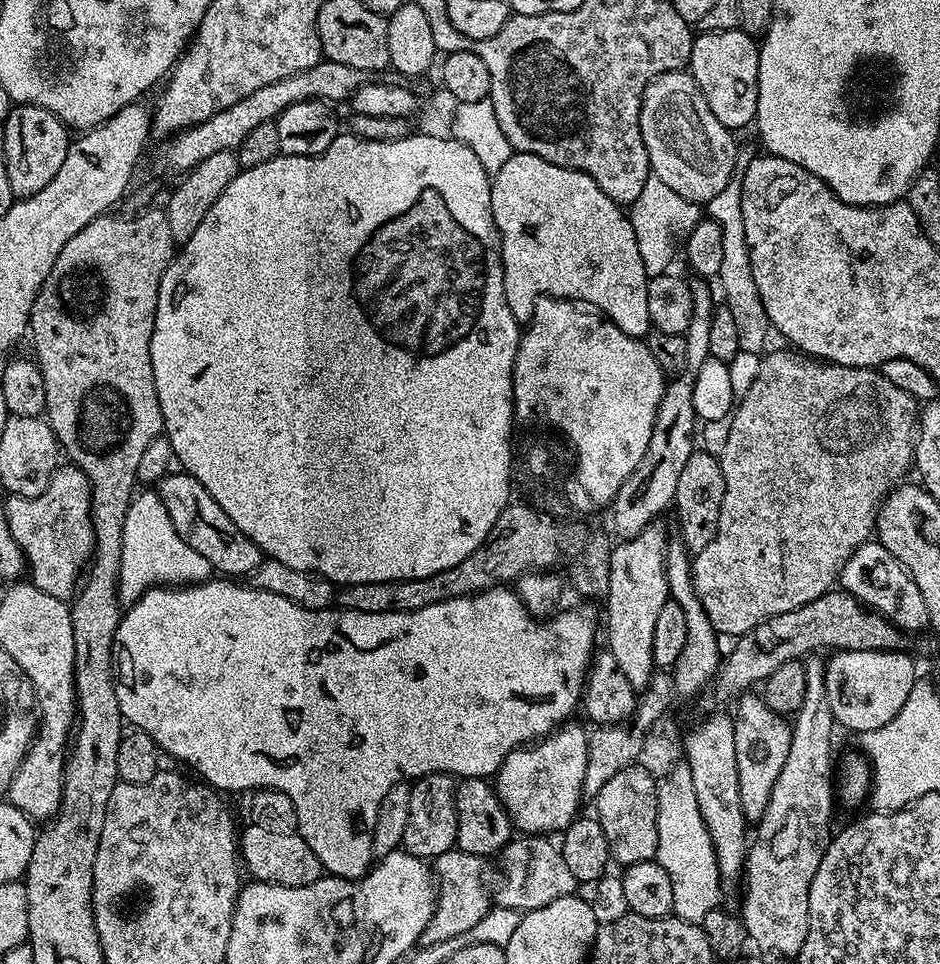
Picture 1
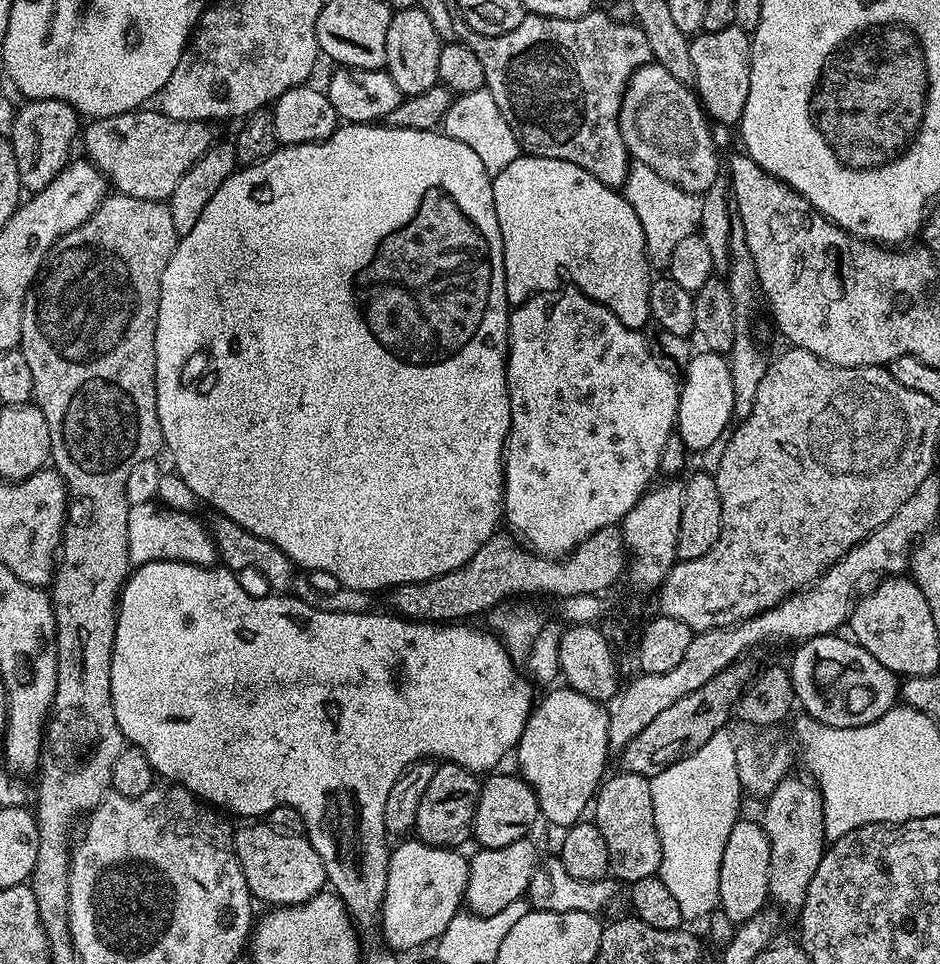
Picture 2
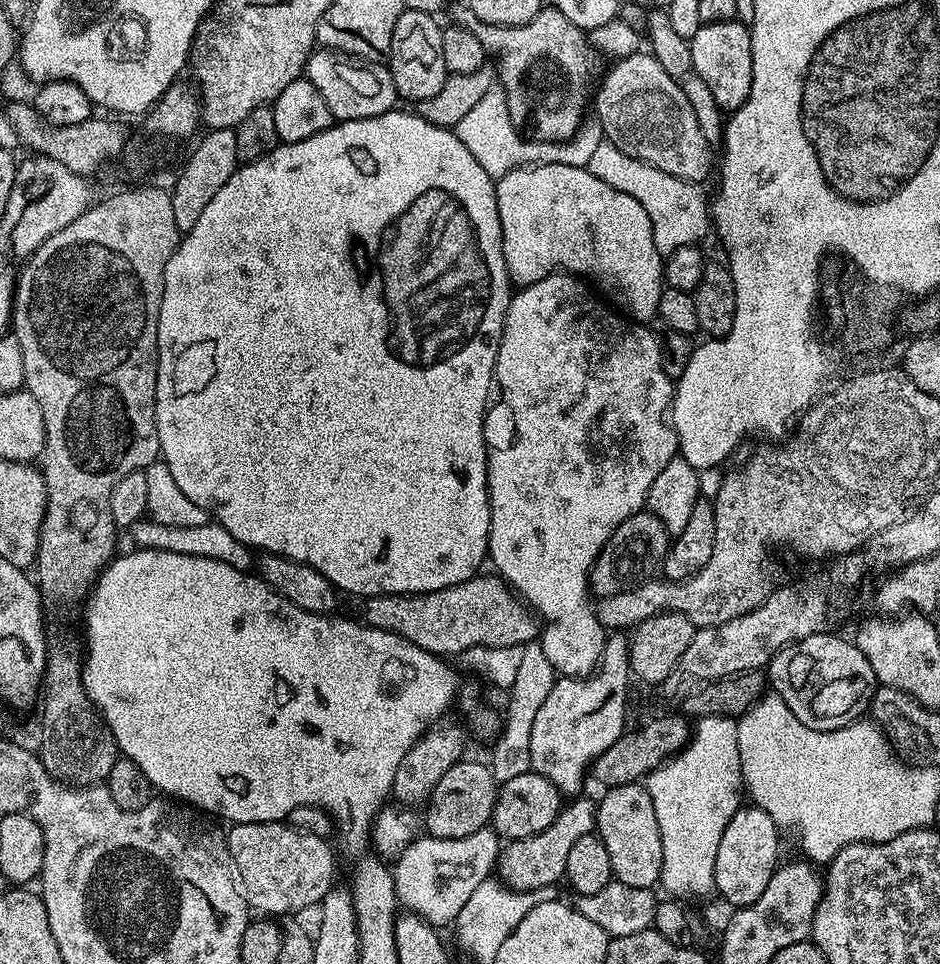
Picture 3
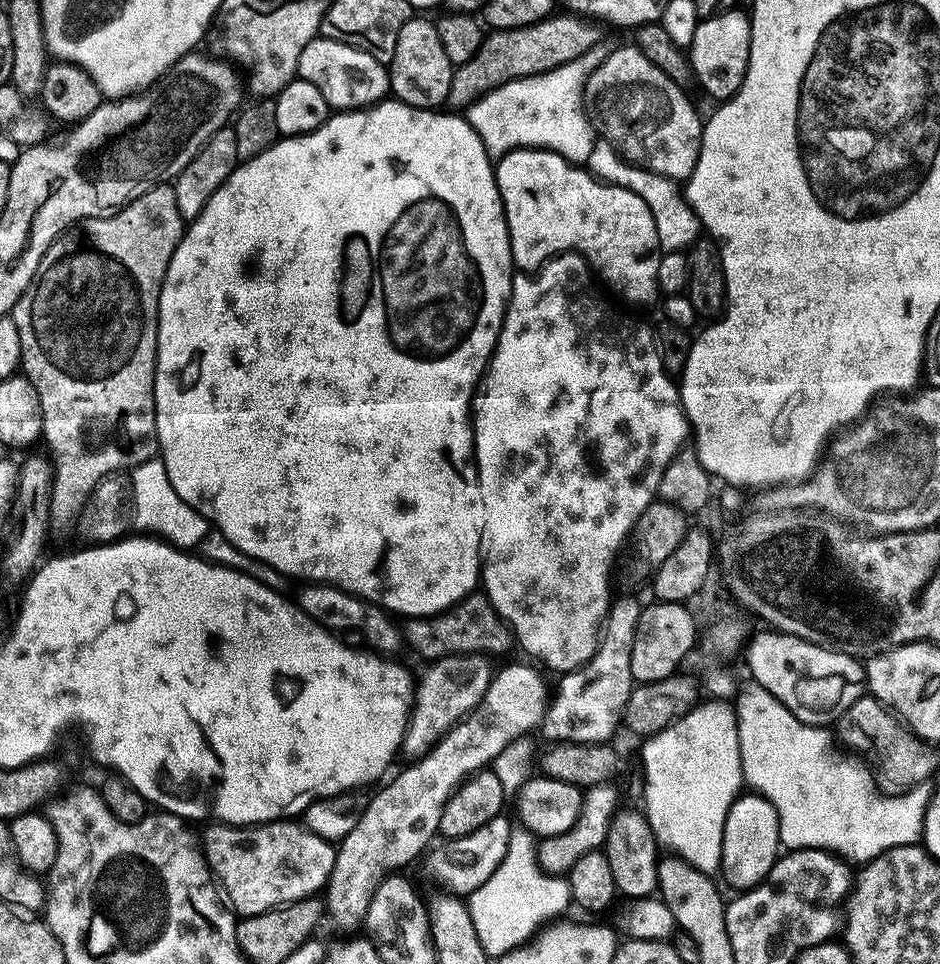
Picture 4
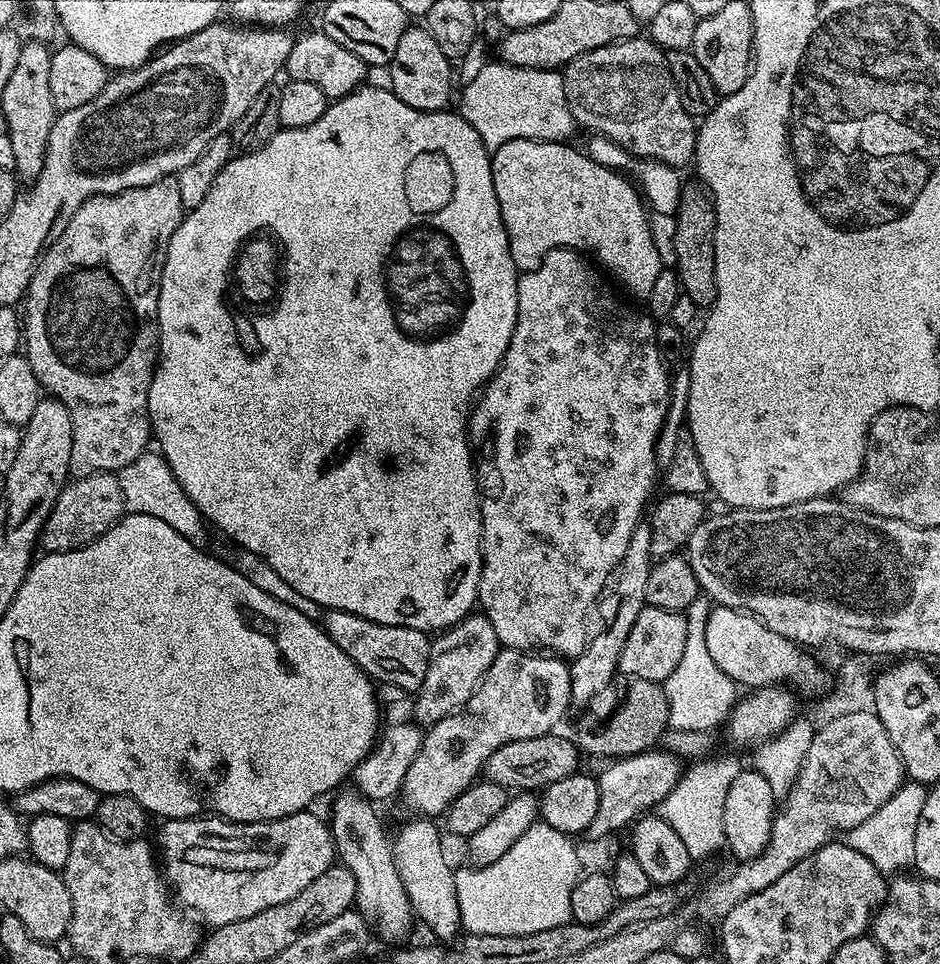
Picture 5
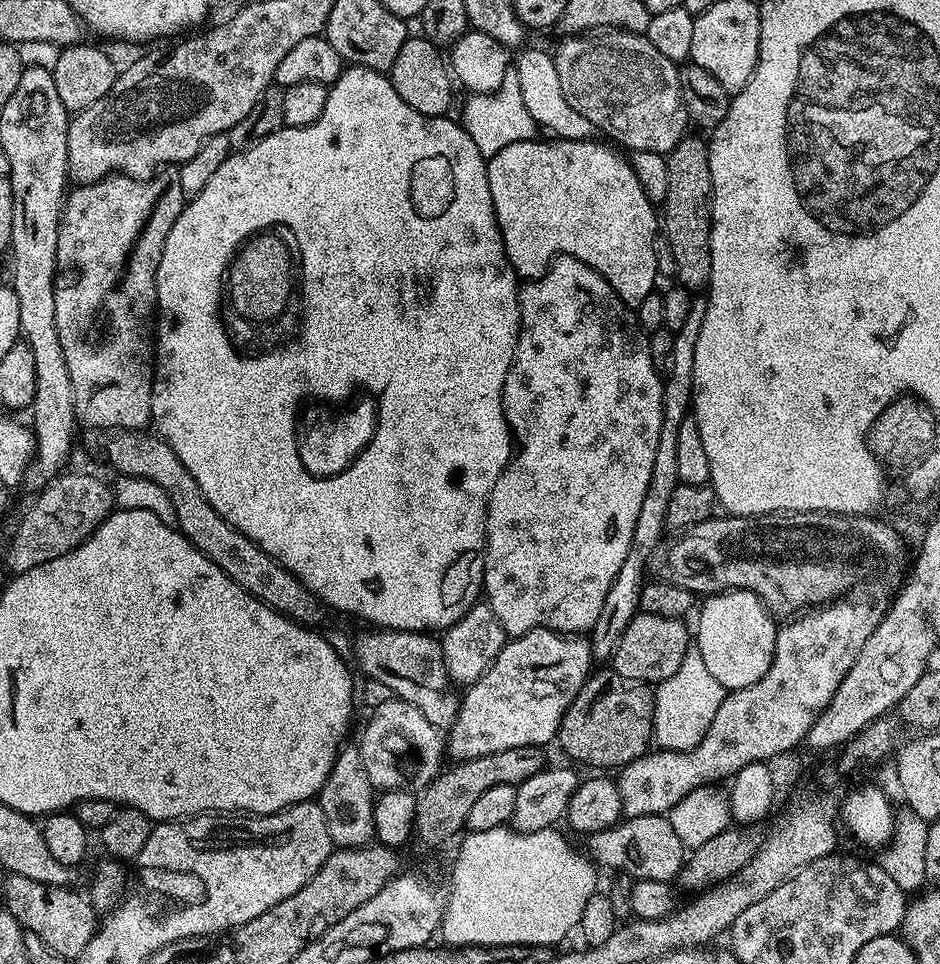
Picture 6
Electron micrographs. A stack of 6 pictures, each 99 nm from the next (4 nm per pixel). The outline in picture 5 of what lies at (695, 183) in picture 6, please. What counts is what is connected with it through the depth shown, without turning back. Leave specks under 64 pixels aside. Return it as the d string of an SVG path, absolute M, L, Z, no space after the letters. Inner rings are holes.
M703 187L683 189L680 208L674 215L677 233L674 234L674 254L677 255L674 271L680 279L683 295L696 304L697 309L707 310L716 300L716 207L712 205L712 197Z

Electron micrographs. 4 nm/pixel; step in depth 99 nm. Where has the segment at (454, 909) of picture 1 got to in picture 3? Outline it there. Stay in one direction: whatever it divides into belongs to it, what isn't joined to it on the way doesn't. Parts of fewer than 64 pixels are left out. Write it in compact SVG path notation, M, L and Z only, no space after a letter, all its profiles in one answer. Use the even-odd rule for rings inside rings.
M576 798L565 807L538 835L530 838L514 840L503 845L498 857L498 876L507 887L515 892L539 893L540 888L548 888L551 884L561 883L566 870L566 858L578 838L593 835L596 826L596 804L593 801Z

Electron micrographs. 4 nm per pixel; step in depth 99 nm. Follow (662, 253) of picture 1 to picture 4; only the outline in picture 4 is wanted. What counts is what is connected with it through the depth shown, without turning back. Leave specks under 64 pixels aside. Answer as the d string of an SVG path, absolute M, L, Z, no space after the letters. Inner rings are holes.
M598 138L592 148L592 152L585 163L587 169L597 180L607 184L618 185L620 188L629 189L650 206L654 214L655 228L658 230L658 238L661 251L679 252L689 249L699 237L702 225L689 206L687 199L677 188L677 183L667 176L654 174L653 171L638 167L621 156L616 148L608 140Z

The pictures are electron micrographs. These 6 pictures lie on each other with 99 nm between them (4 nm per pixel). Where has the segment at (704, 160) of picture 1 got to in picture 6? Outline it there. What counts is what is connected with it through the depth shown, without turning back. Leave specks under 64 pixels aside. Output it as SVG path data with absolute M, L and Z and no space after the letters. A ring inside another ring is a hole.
M597 30L595 32L585 32L583 34L572 34L554 49L554 57L558 70L559 81L562 84L562 92L566 96L567 102L583 117L588 118L597 133L609 136L609 141L615 142L621 149L636 151L654 151L661 154L667 154L678 146L678 142L685 139L687 128L690 128L690 121L686 109L684 108L683 95L680 93L680 71L677 61L665 58L655 46L650 46L647 35L638 32L622 32L619 30Z

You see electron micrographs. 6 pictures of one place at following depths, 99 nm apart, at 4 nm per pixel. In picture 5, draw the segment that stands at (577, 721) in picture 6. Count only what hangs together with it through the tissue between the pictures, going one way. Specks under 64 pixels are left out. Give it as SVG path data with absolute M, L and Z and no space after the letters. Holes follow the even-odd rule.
M629 679L624 688L620 705L605 720L599 720L594 713L588 712L580 720L580 733L574 739L583 753L592 756L619 758L633 756L657 747L660 735L669 731L668 698L663 683L655 684L649 680Z

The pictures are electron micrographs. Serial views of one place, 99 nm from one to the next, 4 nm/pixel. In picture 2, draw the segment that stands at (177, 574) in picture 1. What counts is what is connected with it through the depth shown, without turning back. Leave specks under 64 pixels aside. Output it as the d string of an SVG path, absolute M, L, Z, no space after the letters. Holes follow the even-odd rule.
M160 502L133 504L128 510L128 559L139 566L146 562L177 560L187 564L212 566L217 563L216 546L207 523L195 520L191 511L165 507Z

